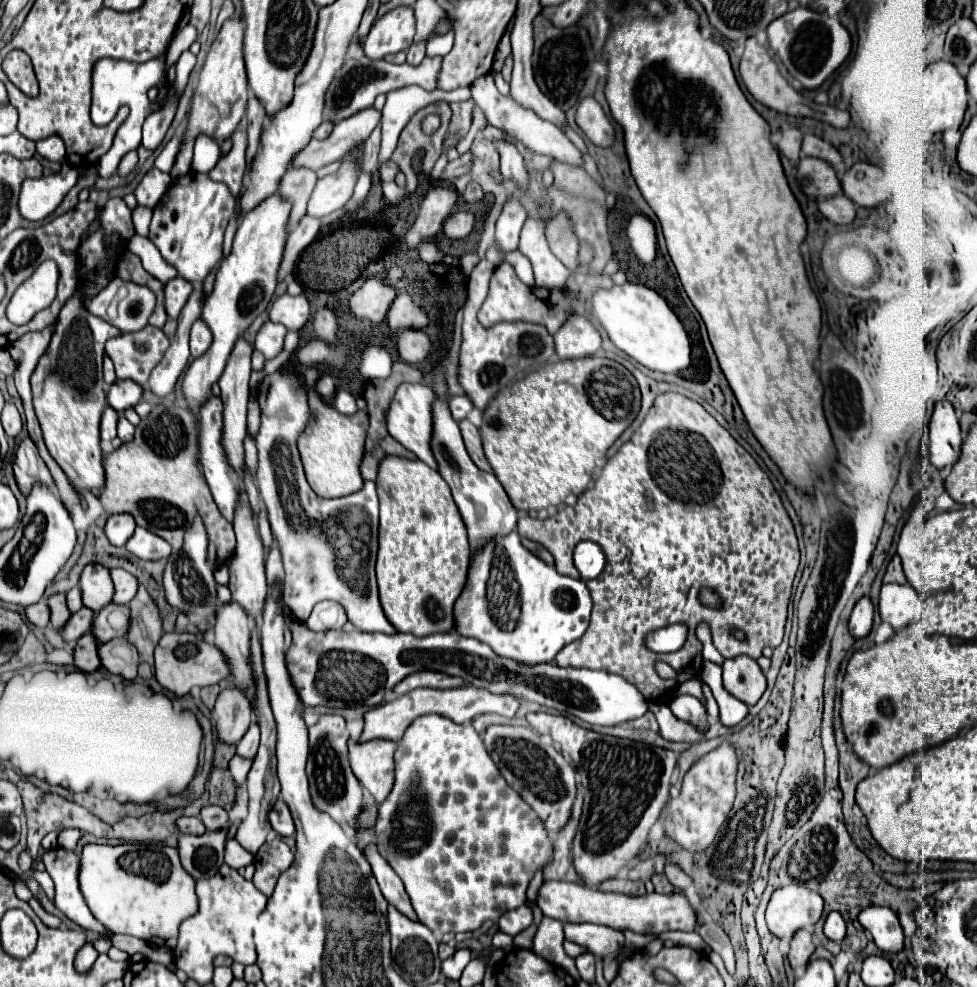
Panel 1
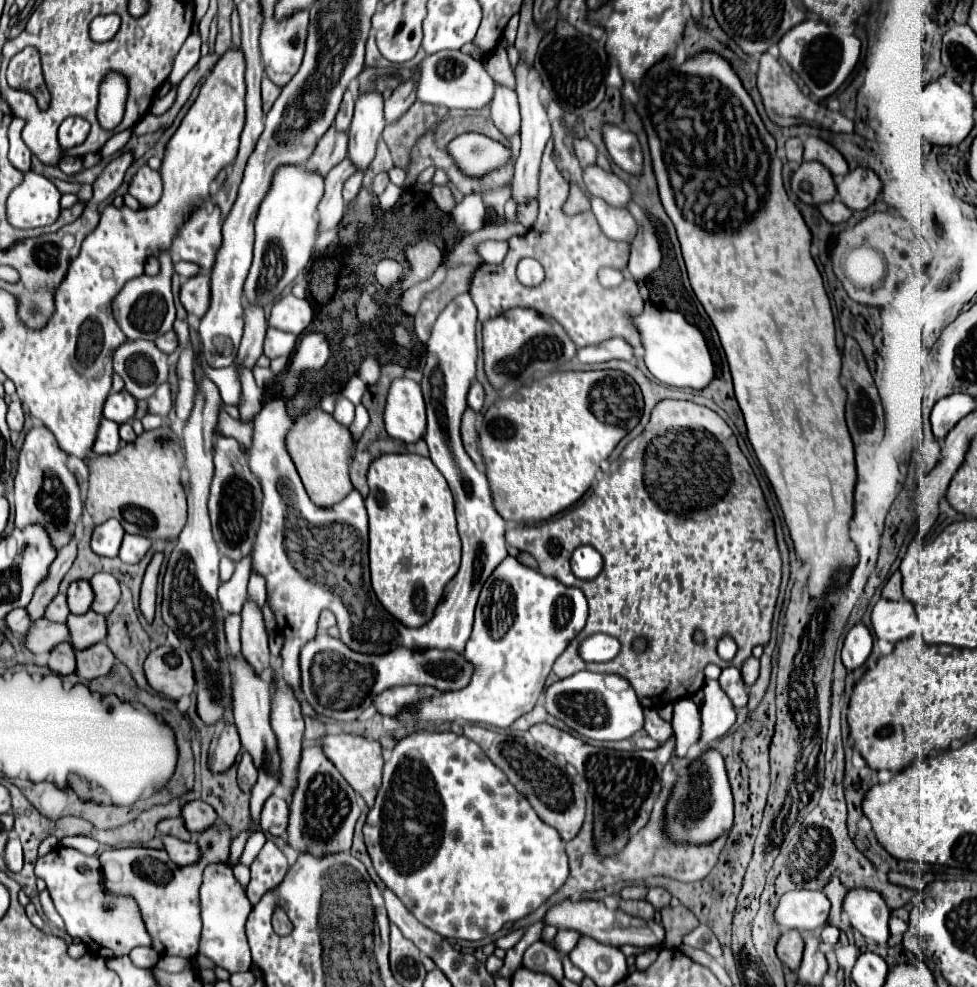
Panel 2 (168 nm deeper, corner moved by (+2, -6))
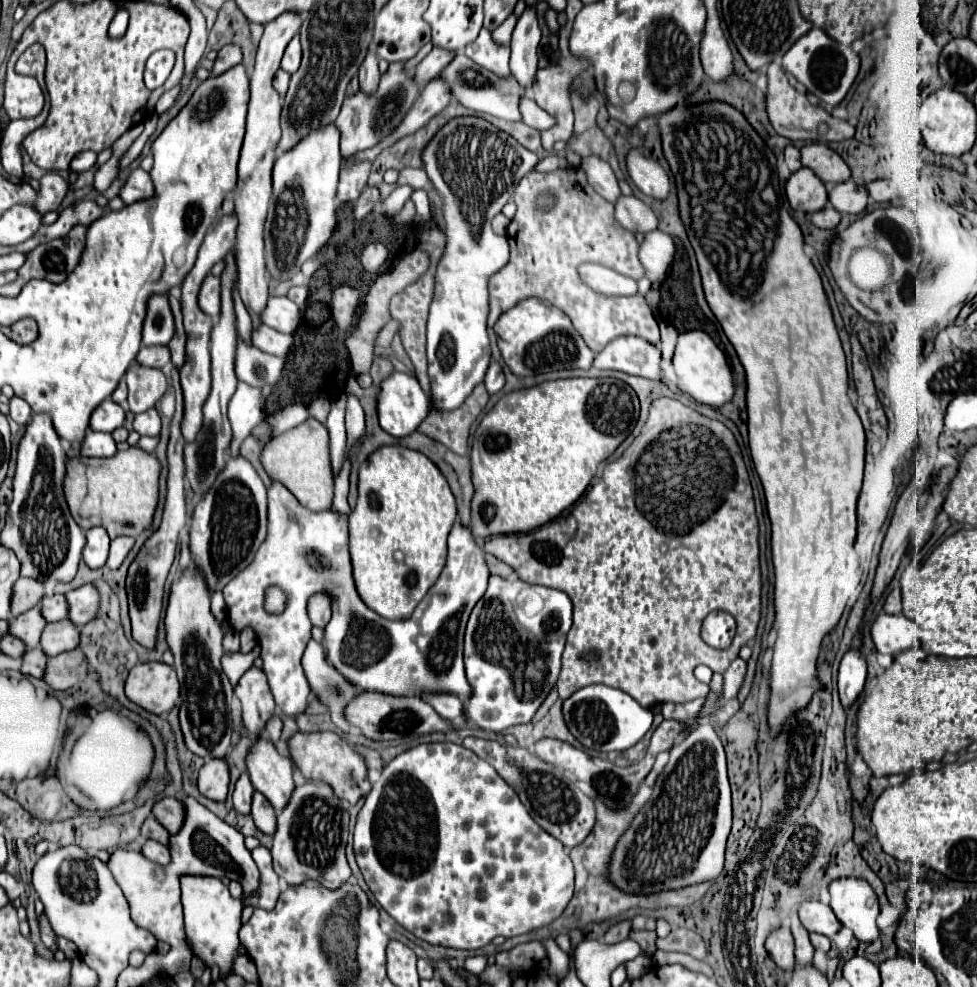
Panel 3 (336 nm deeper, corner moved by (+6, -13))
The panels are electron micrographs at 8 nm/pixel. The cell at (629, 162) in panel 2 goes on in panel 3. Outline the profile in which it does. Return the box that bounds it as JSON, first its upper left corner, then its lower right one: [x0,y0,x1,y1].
[625,149,673,199]

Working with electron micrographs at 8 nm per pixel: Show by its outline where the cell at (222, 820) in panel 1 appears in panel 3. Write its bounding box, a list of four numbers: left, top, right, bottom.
[153,797,185,835]

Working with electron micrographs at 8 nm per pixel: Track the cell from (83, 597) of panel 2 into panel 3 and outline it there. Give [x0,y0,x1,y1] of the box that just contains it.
[43,595,69,623]

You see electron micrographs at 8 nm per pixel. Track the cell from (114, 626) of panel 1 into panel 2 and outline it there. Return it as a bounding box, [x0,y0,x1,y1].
[67,612,105,650]

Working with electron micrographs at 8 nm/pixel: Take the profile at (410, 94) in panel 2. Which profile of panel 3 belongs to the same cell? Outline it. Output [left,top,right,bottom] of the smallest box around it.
[413,49,455,87]

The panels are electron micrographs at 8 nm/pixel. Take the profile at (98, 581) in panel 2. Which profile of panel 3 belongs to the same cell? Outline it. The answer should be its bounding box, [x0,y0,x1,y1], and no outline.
[65,583,101,627]

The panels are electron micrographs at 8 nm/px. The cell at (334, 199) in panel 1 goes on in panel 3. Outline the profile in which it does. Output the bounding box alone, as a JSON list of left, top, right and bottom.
[359,51,381,97]

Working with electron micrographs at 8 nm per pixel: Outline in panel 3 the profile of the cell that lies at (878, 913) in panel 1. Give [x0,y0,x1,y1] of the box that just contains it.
[829,877,879,943]

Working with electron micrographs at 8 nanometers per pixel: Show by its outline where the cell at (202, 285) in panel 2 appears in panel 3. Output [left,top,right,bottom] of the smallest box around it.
[197,275,219,319]

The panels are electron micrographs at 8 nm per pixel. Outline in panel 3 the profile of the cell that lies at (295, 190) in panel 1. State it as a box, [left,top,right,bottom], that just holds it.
[333,63,421,157]

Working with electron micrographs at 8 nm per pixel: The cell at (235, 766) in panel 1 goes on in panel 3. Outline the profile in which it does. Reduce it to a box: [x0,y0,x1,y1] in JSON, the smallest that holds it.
[141,841,171,865]

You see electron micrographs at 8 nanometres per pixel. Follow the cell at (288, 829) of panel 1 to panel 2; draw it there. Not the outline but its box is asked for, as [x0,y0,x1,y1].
[261,794,289,836]

